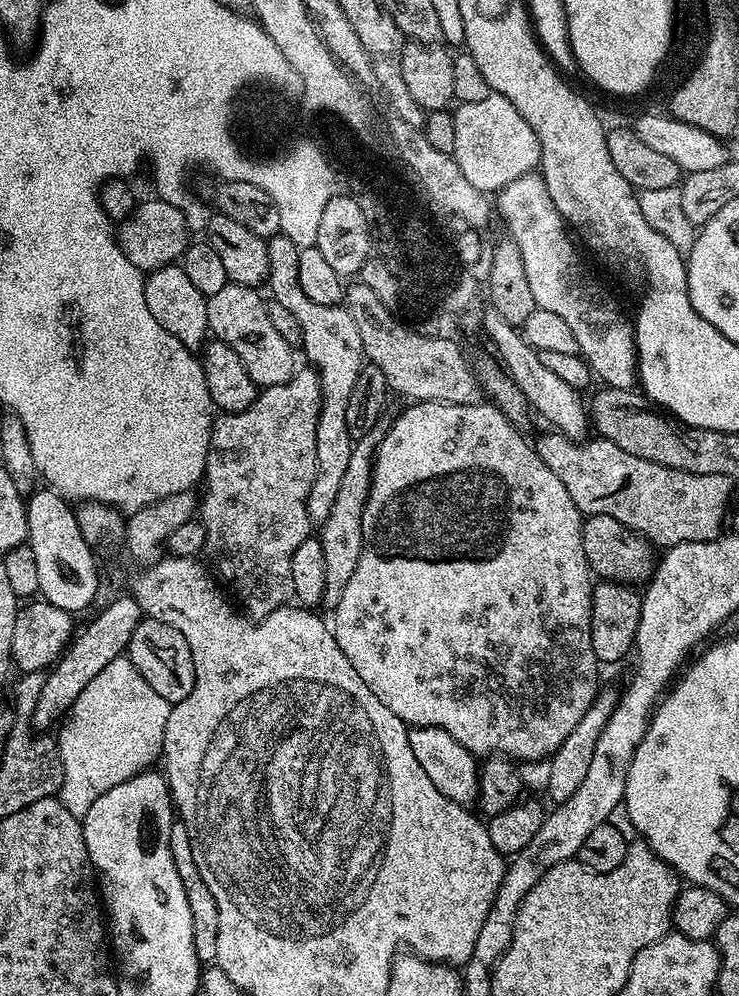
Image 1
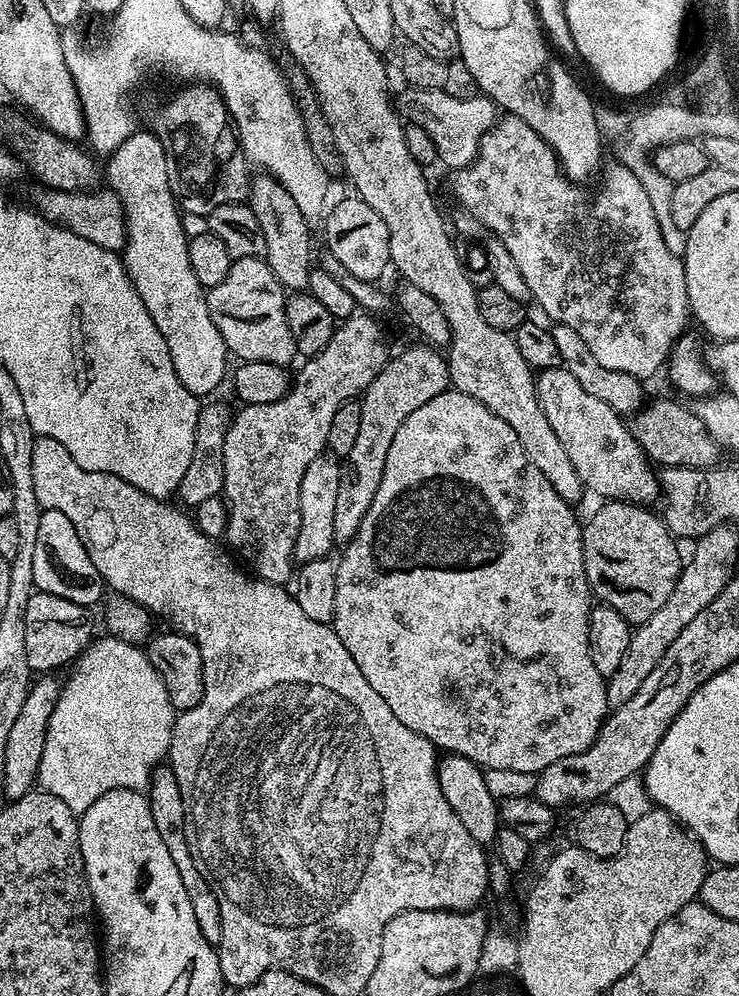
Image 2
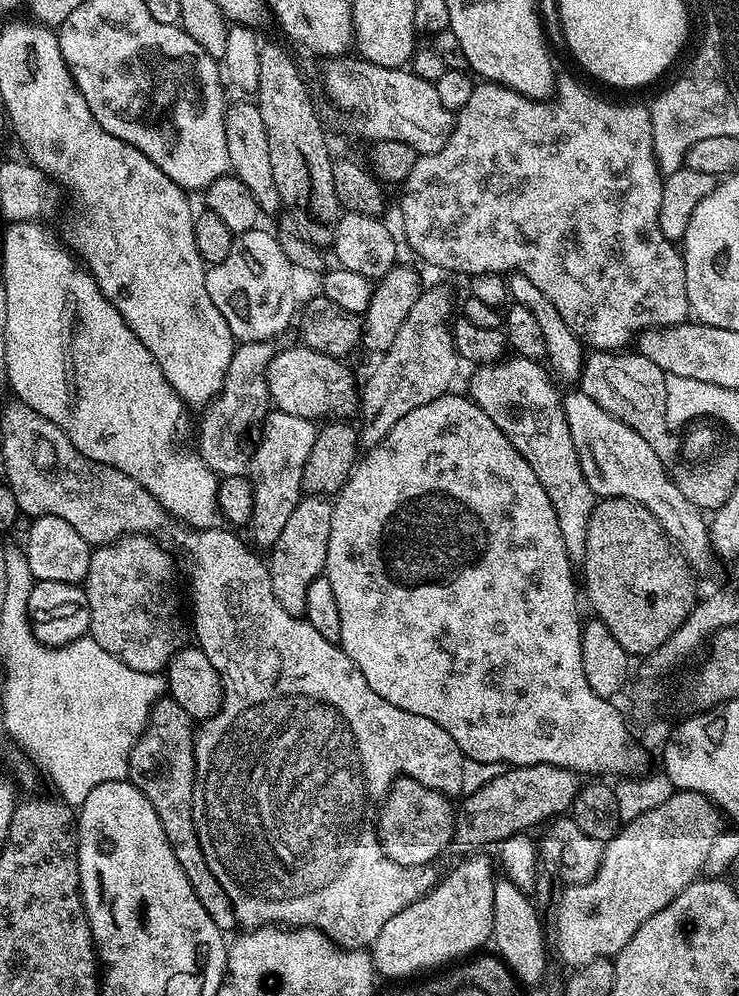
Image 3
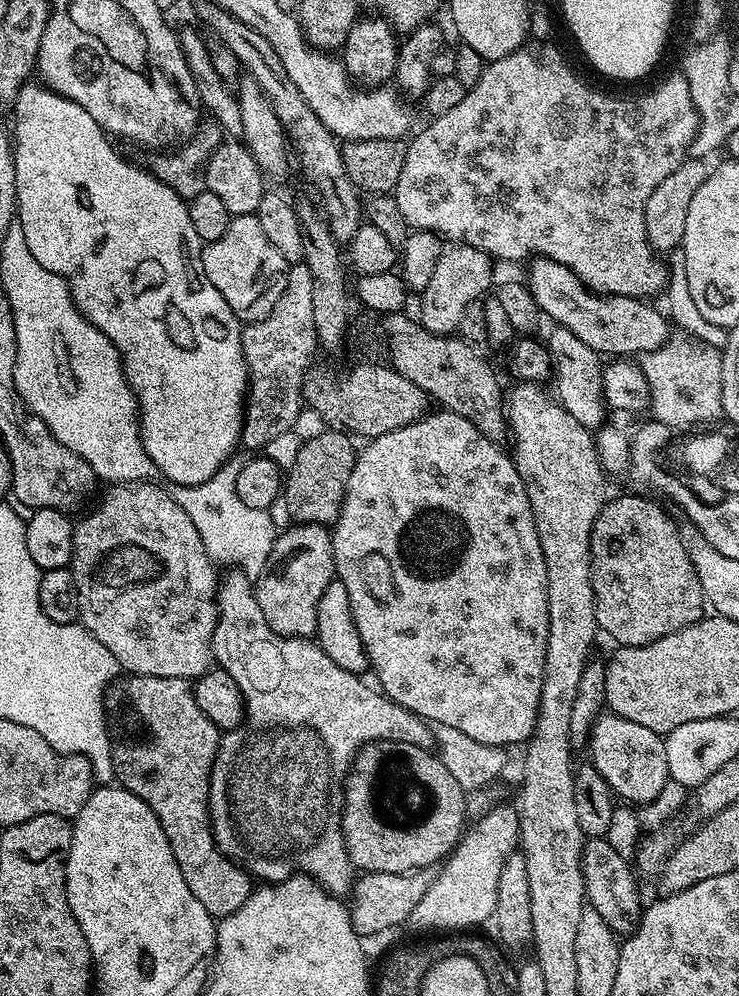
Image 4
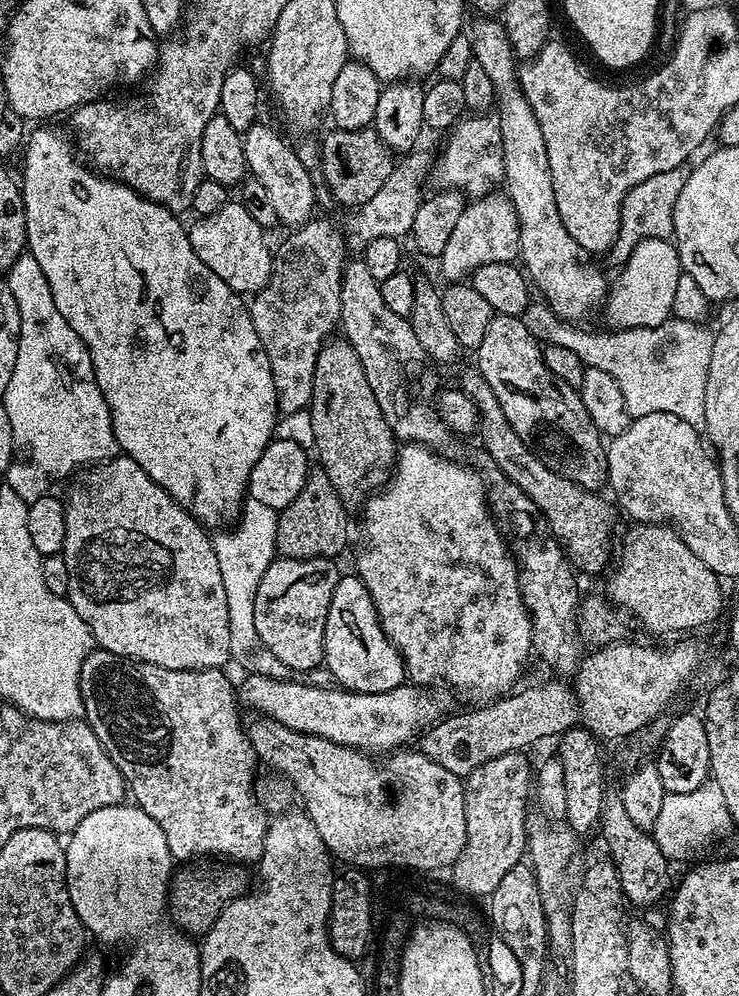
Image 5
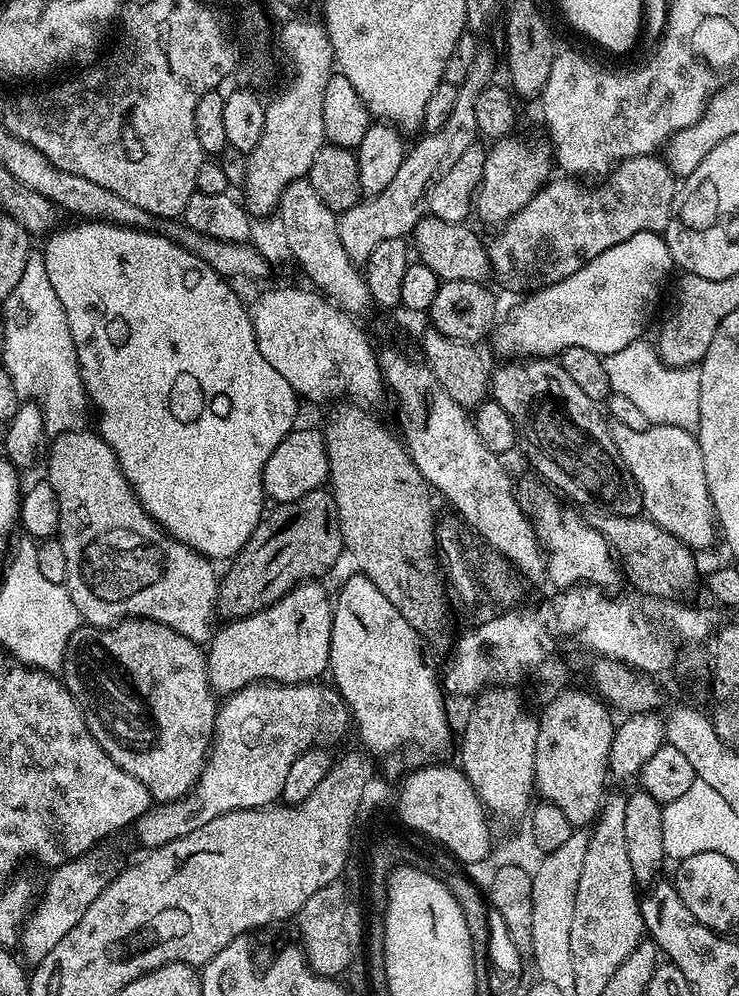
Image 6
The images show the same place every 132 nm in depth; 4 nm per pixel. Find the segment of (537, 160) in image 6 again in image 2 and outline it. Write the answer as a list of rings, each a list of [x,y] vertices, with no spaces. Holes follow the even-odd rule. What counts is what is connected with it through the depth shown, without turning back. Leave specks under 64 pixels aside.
[[[416,342],[413,348],[400,352],[389,359],[388,364],[370,382],[370,386],[359,397],[360,413],[362,419],[358,425],[358,435],[354,446],[350,446],[348,455],[343,457],[340,469],[340,481],[338,482],[338,494],[334,505],[334,538],[337,542],[347,542],[358,534],[358,526],[362,524],[362,518],[366,516],[366,510],[370,508],[370,502],[374,502],[374,494],[378,494],[378,486],[382,482],[382,474],[386,470],[386,454],[390,454],[390,446],[394,442],[394,434],[398,434],[398,426],[418,410],[418,406],[426,406],[430,398],[438,398],[438,394],[449,391],[448,361],[437,349],[424,342]]]

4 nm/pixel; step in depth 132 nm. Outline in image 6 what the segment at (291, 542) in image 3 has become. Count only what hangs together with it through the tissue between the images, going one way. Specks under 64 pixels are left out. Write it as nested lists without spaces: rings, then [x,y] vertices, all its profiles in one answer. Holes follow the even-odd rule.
[[[323,583],[299,584],[287,592],[278,602],[266,610],[244,616],[241,620],[228,620],[225,628],[213,635],[206,648],[208,657],[208,680],[212,691],[231,694],[251,684],[271,682],[273,684],[310,684],[321,679],[329,671],[330,638],[332,637],[333,597],[323,588]]]

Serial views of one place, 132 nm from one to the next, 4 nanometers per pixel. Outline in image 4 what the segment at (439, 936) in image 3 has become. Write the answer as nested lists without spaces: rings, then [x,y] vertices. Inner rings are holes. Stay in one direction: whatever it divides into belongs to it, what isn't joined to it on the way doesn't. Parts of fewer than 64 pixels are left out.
[[[504,802],[497,803],[487,813],[475,821],[476,825],[469,827],[461,837],[459,844],[452,849],[447,860],[439,869],[437,878],[430,886],[422,900],[418,902],[406,921],[407,927],[416,932],[428,932],[437,928],[437,933],[444,934],[447,928],[452,930],[472,930],[475,924],[484,924],[493,919],[498,902],[498,874],[502,874],[502,866],[506,866],[506,858],[517,851],[520,843],[520,814],[515,807],[507,808]]]

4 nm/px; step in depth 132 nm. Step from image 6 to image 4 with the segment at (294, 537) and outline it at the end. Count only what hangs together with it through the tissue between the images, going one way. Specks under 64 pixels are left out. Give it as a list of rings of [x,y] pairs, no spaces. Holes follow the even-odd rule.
[[[323,430],[312,436],[296,452],[292,469],[287,469],[282,489],[282,504],[288,507],[291,518],[298,524],[335,525],[346,498],[350,474],[358,455],[357,445],[347,432]]]

